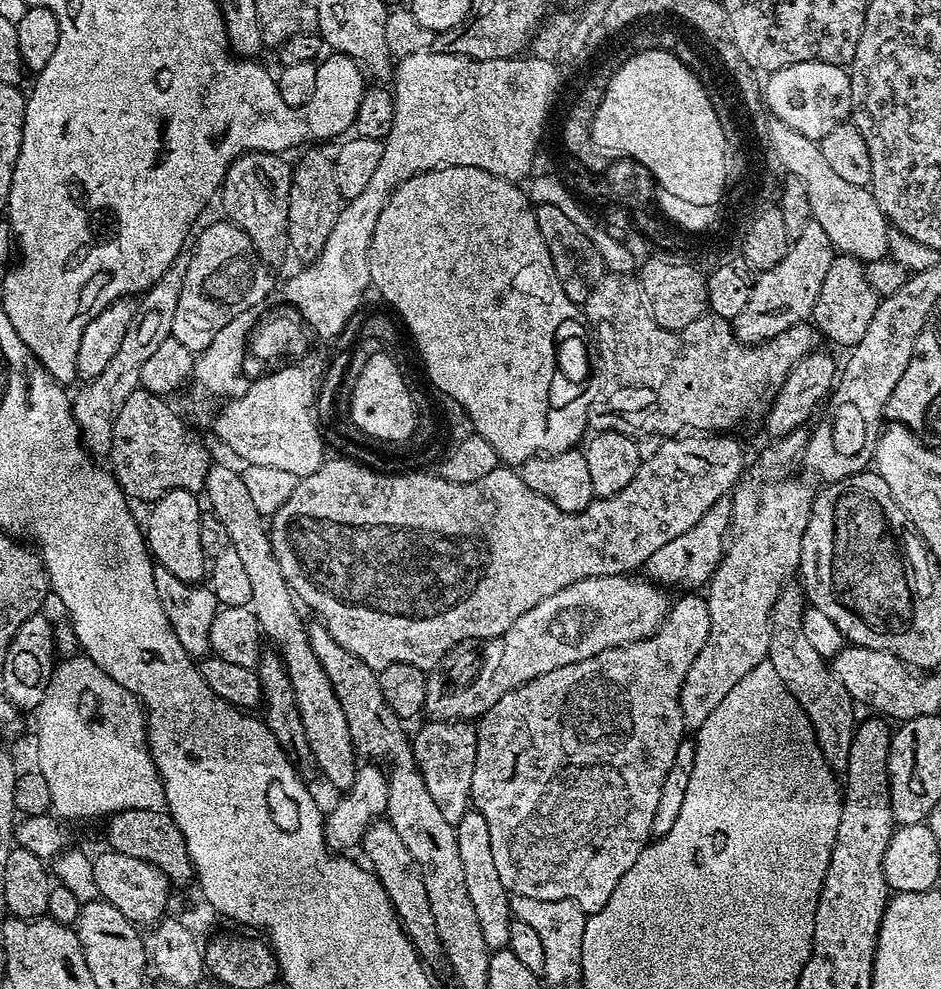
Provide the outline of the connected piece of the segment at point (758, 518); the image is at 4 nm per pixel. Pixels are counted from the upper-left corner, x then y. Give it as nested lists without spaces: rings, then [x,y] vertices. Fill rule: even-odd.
[[[800,430],[783,437],[772,457],[761,458],[764,469],[749,471],[730,493],[732,522],[728,526],[724,557],[706,585],[710,634],[706,646],[698,650],[694,666],[686,670],[686,678],[680,687],[685,729],[700,728],[702,722],[714,714],[722,698],[726,698],[726,694],[730,694],[754,666],[767,661],[770,610],[791,577],[788,575],[799,569],[802,538],[806,534],[806,522],[810,522],[814,488],[807,484],[807,479],[784,476],[783,468],[787,460],[801,455],[805,439],[805,433]]]

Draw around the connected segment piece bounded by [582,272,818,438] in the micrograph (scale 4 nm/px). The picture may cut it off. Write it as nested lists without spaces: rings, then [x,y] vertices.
[[[608,272],[594,286],[594,290],[588,295],[587,300],[582,305],[582,316],[586,321],[587,327],[596,331],[596,344],[600,347],[600,377],[596,380],[596,397],[593,395],[588,401],[588,428],[593,433],[598,432],[621,432],[633,438],[640,436],[656,436],[655,438],[671,438],[681,434],[728,434],[743,422],[747,416],[756,416],[760,408],[756,403],[767,397],[773,390],[782,386],[786,374],[799,360],[806,354],[817,351],[818,333],[811,323],[795,324],[782,334],[778,334],[772,340],[763,340],[761,344],[743,344],[732,330],[729,321],[721,316],[705,314],[699,316],[690,326],[686,326],[677,332],[671,332],[668,328],[660,327],[659,322],[652,317],[648,311],[648,305],[644,298],[644,291],[640,288],[639,279],[635,275],[626,272]]]

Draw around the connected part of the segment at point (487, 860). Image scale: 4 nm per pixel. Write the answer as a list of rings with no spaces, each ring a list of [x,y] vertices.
[[[469,810],[454,827],[458,840],[458,858],[462,860],[462,875],[466,882],[466,895],[470,898],[470,906],[474,906],[474,915],[478,918],[478,927],[482,929],[482,938],[486,938],[486,946],[490,950],[507,949],[510,926],[514,919],[512,901],[494,867],[494,853],[490,851],[490,830],[486,827],[486,820],[480,812]]]

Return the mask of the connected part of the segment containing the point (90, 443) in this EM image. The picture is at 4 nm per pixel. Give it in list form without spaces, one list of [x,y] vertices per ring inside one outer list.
[[[181,254],[174,258],[170,270],[166,270],[166,274],[162,274],[162,278],[158,278],[158,282],[154,282],[154,286],[150,286],[139,297],[130,318],[130,326],[126,326],[126,335],[114,358],[110,358],[106,370],[102,370],[98,378],[81,383],[76,396],[74,392],[71,397],[72,416],[76,419],[85,445],[93,453],[107,453],[114,418],[118,418],[118,410],[122,410],[126,398],[130,398],[130,394],[134,394],[140,387],[142,366],[146,366],[146,361],[158,351],[158,346],[162,346],[162,342],[166,342],[166,338],[172,334],[174,310],[178,310],[178,294],[182,294],[182,278],[186,278],[187,265],[187,255]]]

